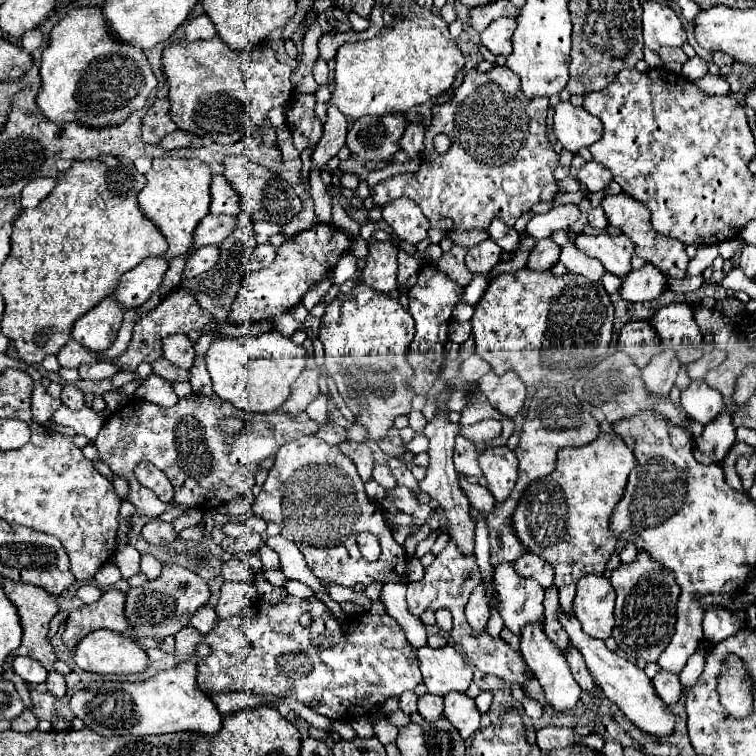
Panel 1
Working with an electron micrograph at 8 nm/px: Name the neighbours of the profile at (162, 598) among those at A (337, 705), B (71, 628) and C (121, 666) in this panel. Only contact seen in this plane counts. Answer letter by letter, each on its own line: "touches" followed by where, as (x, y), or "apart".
A: touches (181, 629)
B: touches (126, 616)
C: touches (131, 637)

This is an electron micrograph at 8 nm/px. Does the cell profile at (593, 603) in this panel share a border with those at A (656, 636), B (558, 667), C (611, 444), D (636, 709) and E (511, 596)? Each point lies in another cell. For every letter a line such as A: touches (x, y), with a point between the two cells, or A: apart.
A: touches (614, 605)
B: apart
C: touches (575, 588)
D: touches (584, 631)
E: apart

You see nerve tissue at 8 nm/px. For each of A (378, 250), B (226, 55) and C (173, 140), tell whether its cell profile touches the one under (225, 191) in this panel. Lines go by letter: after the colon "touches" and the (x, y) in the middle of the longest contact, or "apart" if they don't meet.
A: apart
B: apart
C: apart

